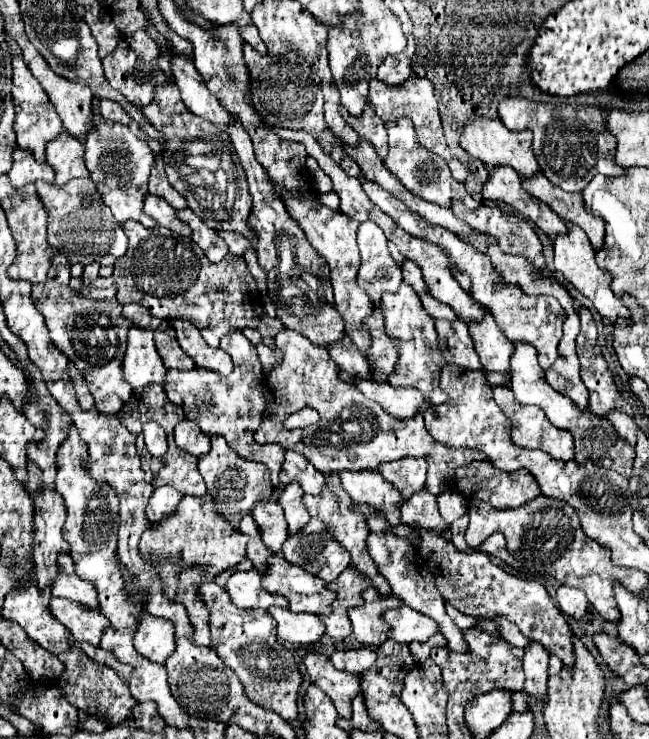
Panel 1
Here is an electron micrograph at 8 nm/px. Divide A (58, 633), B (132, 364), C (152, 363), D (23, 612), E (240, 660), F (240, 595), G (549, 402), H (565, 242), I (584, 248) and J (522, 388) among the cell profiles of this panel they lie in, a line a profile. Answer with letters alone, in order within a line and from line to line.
A D
B C
E
F
G J
H I

